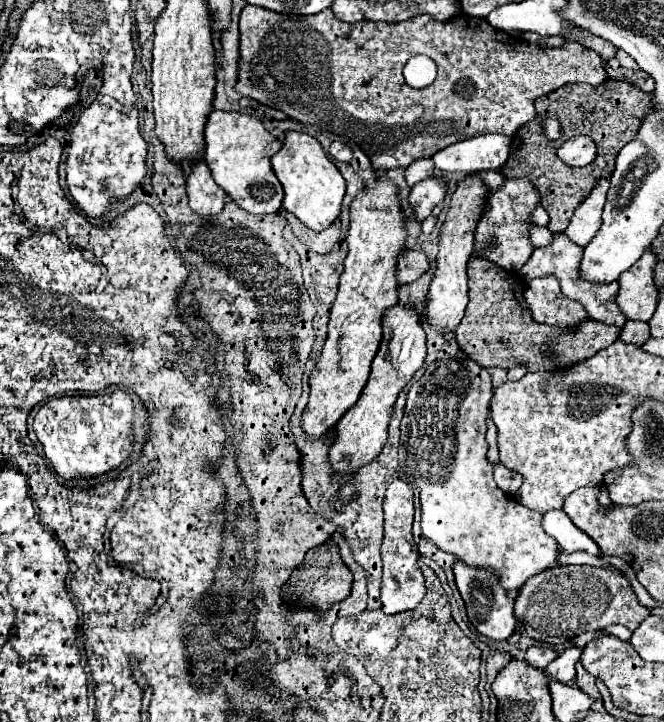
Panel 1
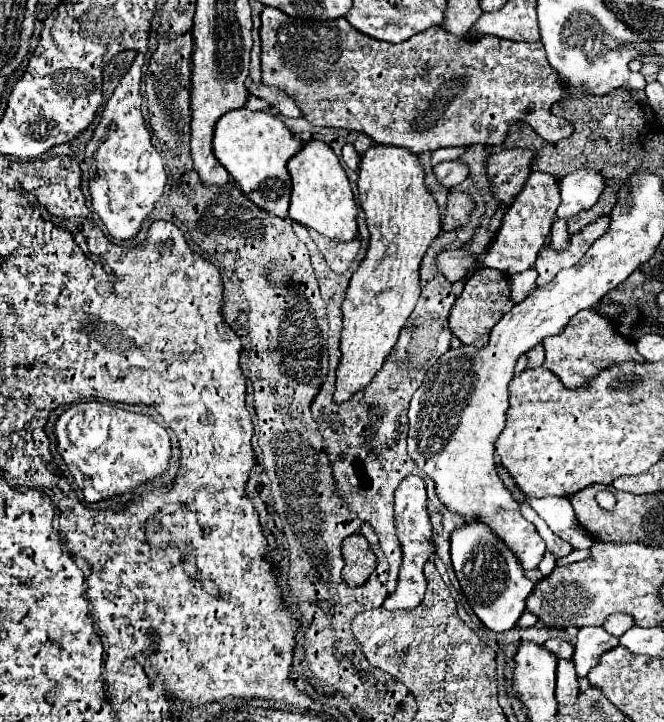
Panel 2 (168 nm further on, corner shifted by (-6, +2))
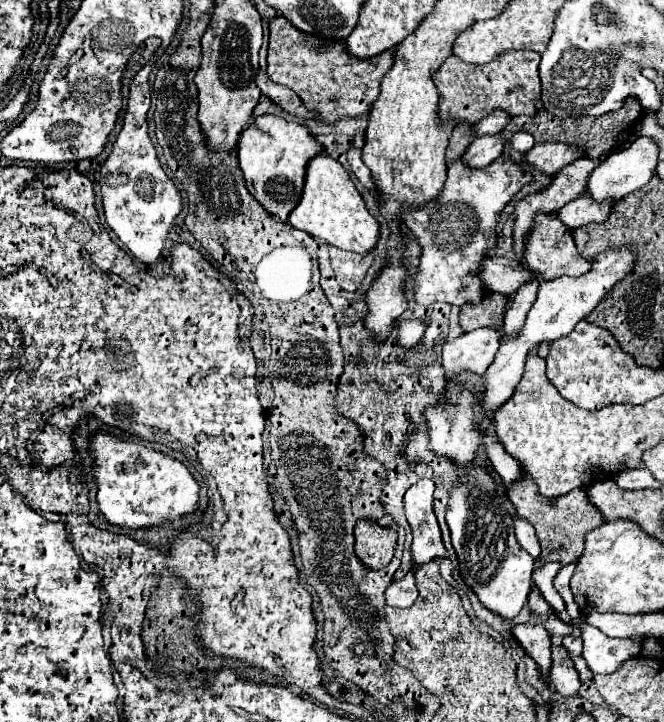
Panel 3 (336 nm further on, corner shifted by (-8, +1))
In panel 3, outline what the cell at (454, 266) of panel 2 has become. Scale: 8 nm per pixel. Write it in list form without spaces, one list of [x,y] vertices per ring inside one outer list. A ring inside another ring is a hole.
[[[489,256],[483,260],[479,278],[491,292],[511,296],[515,294],[515,290],[519,290],[519,286],[523,286],[523,282],[531,282],[531,278],[537,278],[537,274],[517,260]]]

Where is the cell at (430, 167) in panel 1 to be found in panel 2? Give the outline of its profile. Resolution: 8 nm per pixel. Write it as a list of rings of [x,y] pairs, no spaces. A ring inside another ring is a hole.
[[[453,147],[453,149],[437,149],[431,153],[431,165],[439,165],[443,161],[453,161],[457,159],[461,153],[465,153],[463,147]]]

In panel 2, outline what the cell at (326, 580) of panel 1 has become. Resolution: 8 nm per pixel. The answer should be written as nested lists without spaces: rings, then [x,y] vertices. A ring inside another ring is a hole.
[[[359,533],[347,537],[341,543],[341,553],[343,553],[343,561],[345,561],[341,575],[343,575],[343,581],[351,587],[365,583],[377,567],[373,551],[369,549],[367,541]]]

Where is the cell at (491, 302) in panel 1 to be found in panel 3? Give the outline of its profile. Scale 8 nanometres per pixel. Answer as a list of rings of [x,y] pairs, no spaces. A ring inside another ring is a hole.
[[[487,292],[479,306],[465,304],[459,314],[459,324],[463,332],[471,332],[475,328],[489,328],[503,324],[503,310],[507,306],[507,296]]]

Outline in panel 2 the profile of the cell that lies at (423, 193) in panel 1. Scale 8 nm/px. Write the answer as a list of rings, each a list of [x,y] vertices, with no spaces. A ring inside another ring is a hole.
[[[445,161],[445,163],[439,163],[433,167],[435,171],[435,179],[445,185],[447,191],[455,189],[461,181],[465,181],[467,177],[467,165],[465,163],[459,163],[459,161]]]

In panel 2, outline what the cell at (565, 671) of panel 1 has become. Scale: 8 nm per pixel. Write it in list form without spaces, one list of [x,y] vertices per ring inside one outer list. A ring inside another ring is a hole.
[[[581,627],[575,641],[575,653],[571,661],[575,663],[577,677],[587,677],[587,673],[597,665],[599,657],[619,645],[619,639],[607,633],[603,627]]]

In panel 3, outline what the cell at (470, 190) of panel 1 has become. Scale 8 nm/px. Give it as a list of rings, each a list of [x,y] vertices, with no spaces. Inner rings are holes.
[[[545,142],[545,144],[535,144],[525,156],[525,160],[533,166],[537,166],[541,172],[553,176],[557,174],[563,166],[579,160],[585,156],[585,150],[579,150],[577,146],[567,146],[561,142]]]

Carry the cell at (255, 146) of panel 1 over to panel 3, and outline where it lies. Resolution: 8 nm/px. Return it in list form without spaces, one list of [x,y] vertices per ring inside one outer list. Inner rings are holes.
[[[263,114],[253,120],[253,124],[241,132],[237,142],[239,164],[247,182],[249,194],[271,214],[287,222],[289,212],[299,204],[303,194],[303,178],[307,162],[323,152],[323,146],[311,136],[309,128],[299,122],[289,122],[281,116]]]

